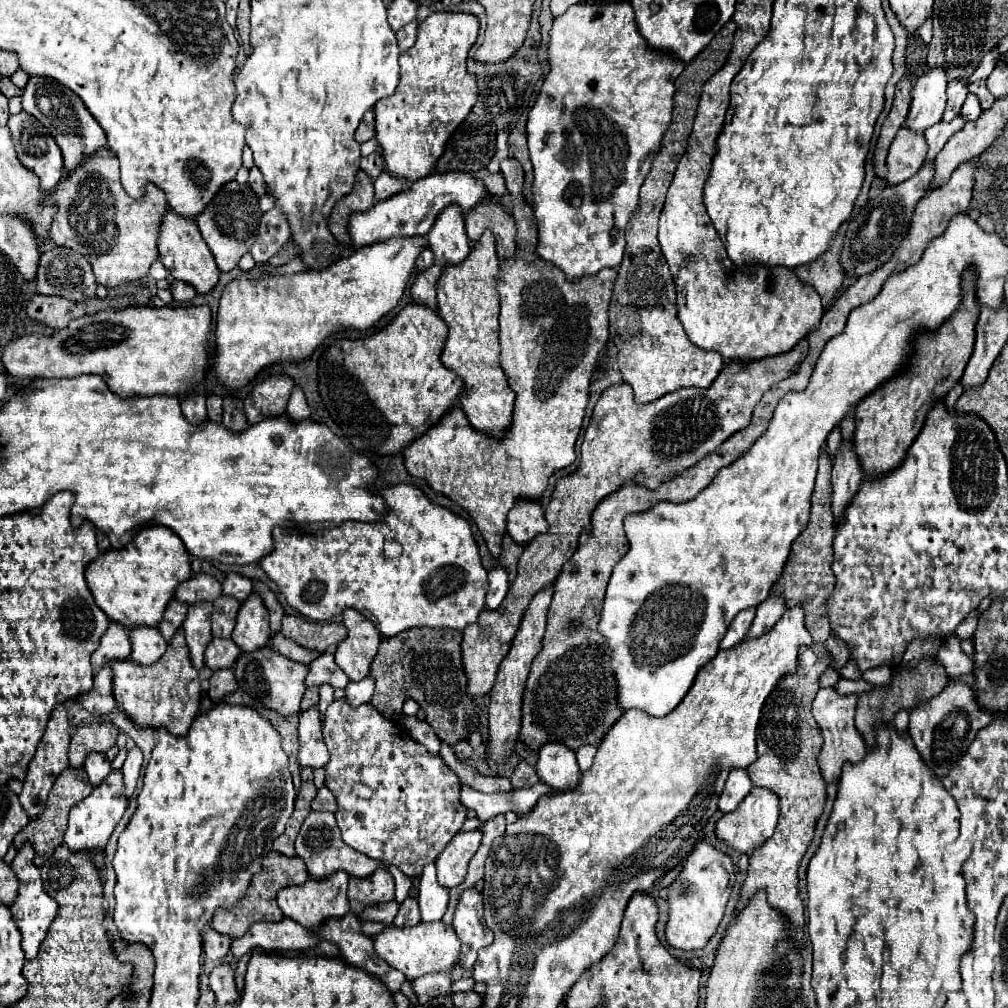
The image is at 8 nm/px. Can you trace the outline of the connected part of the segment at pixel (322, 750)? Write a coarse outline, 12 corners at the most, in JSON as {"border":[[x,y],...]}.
{"border":[[317,706],[299,718],[299,764],[323,768],[329,750]]}

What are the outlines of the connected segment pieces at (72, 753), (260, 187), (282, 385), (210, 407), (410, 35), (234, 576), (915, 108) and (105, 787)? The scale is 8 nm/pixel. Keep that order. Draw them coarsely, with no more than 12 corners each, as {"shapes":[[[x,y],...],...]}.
{"shapes":[[[93,720],[73,730],[71,768],[81,768],[89,750],[115,746],[117,726]],[[257,166],[249,170],[249,186],[261,196],[267,192]],[[271,374],[245,398],[249,424],[285,414],[293,388]],[[207,394],[207,416],[221,420],[221,396]],[[419,20],[397,32],[401,52],[415,44]],[[237,572],[225,576],[223,594],[239,602],[251,594],[253,582]],[[927,68],[913,86],[907,126],[925,130],[945,110],[947,70]],[[121,770],[71,808],[63,844],[105,848],[127,808]]]}

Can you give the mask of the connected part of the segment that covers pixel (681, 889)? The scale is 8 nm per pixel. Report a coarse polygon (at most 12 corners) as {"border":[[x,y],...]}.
{"border":[[707,838],[667,894],[665,938],[707,944],[729,900],[727,854]]}

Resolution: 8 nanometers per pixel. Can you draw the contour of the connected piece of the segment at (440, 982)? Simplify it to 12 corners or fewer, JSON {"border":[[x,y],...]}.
{"border":[[453,970],[413,980],[419,1004],[429,996],[451,994]]}

